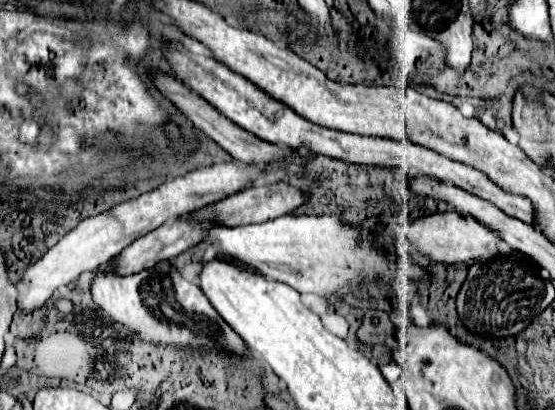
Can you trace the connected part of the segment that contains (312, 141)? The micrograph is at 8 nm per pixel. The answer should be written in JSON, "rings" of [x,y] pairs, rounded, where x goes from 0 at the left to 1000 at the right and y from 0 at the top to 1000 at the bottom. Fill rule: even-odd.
{"rings":[[[308,100],[305,115],[297,115],[297,149],[305,154],[308,173],[348,222],[355,222],[366,241],[373,241],[387,266],[395,266],[405,285],[413,285],[420,300],[438,310],[441,320],[463,329],[467,339],[492,349],[492,354],[514,354],[524,363],[553,359],[564,363],[575,378],[589,378],[600,388],[618,388],[625,398],[640,402],[679,402],[679,407],[723,407],[737,427],[769,427],[784,432],[805,451],[820,451],[849,476],[859,476],[892,505],[899,505],[910,524],[928,529],[942,544],[964,549],[964,505],[957,505],[957,485],[942,485],[942,476],[917,476],[917,466],[906,466],[895,446],[888,446],[877,427],[867,417],[856,417],[852,407],[841,407],[827,393],[805,388],[777,363],[755,359],[741,344],[705,344],[705,339],[683,339],[683,334],[654,334],[654,329],[632,329],[618,320],[596,320],[589,310],[568,305],[546,285],[539,285],[528,266],[517,256],[492,246],[481,237],[477,222],[459,212],[449,193],[420,178],[416,168],[402,163],[395,149],[366,134],[351,134],[341,120],[333,120],[323,100]]]}

